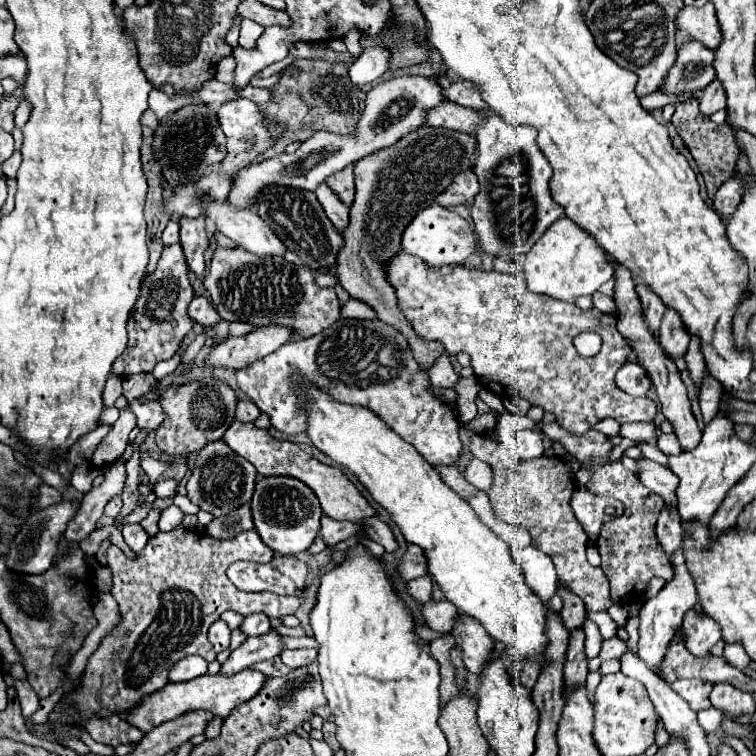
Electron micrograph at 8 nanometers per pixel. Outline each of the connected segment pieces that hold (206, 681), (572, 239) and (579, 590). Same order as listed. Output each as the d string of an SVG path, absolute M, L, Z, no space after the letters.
M242 669L234 675L218 673L218 675L202 675L202 677L184 681L184 683L168 683L164 689L142 699L142 703L138 707L134 707L132 711L126 713L126 719L134 727L138 727L142 733L148 733L156 725L176 719L178 715L184 715L184 711L192 711L192 709L208 709L214 715L226 719L232 709L236 709L238 705L250 701L254 695L258 695L258 691L264 687L264 681L266 681L264 673L252 671L252 669Z
M560 217L548 231L536 241L524 261L528 289L550 295L560 301L572 303L576 297L592 295L602 283L614 277L614 267L608 263L606 253L596 241L590 241L588 233L572 223L568 217Z
M486 431L484 435L472 433L470 451L476 459L492 467L492 485L488 497L494 515L514 527L528 529L532 545L554 561L558 581L568 591L578 595L588 611L608 609L612 605L608 579L600 567L594 567L586 561L588 535L570 507L572 493L576 491L576 481L574 477L570 477L564 459L542 455L538 459L520 461L518 457L510 455L496 439L496 433L490 431Z

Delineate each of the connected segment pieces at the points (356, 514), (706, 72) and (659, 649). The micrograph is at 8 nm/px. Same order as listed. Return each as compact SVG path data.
M234 421L228 427L228 431L224 433L224 443L232 451L236 451L238 455L246 457L256 467L256 473L258 473L256 481L262 479L262 477L286 475L286 477L294 477L294 479L306 483L316 493L316 497L320 499L322 511L332 519L346 519L346 521L364 523L364 517L376 515L376 511L368 505L368 501L362 497L362 493L350 483L350 479L340 469L320 463L318 459L314 459L308 453L304 453L292 441L284 441L284 439L272 437L268 429L258 429L254 423Z
M688 39L676 51L676 61L658 91L668 95L682 95L688 91L700 91L714 79L714 51L710 51L696 39Z
M682 547L672 553L670 563L672 563L672 569L674 569L672 581L668 581L668 583L658 591L658 595L654 595L652 599L648 599L648 601L644 603L644 607L640 609L638 657L640 657L640 659L648 665L648 669L650 669L652 673L656 673L656 675L660 673L660 663L664 661L668 643L672 641L676 627L680 627L684 613L686 613L688 609L692 609L694 603L698 601L696 587L694 587L694 579L690 577L690 573L688 573L688 569L686 569L686 559L684 559L684 549L682 549Z

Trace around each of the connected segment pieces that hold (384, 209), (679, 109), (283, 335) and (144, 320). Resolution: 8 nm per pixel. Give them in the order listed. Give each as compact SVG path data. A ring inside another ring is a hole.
M424 125L420 131L412 131L412 135L400 139L400 143L366 155L354 165L356 203L352 203L350 225L344 231L344 247L336 261L338 281L352 299L370 305L382 323L394 327L408 339L414 359L422 369L432 367L444 353L444 345L424 341L408 327L408 321L400 315L396 293L392 291L392 285L386 283L384 263L400 251L400 235L418 211L432 205L432 201L452 183L454 175L472 169L476 151L478 143L474 137Z
M690 97L684 103L676 105L676 113L672 115L672 125L676 127L684 145L692 153L692 157L698 165L698 171L702 173L702 177L706 181L708 195L714 197L714 193L720 189L720 185L732 177L732 171L736 167L736 141L734 141L732 127L716 125L714 121L710 121L710 117L702 115L696 97Z
M258 327L244 337L228 337L226 341L218 343L212 347L204 363L210 367L248 367L248 363L254 363L256 359L276 351L292 337L292 331L286 327Z
M180 243L166 245L156 271L142 281L140 297L128 319L128 345L114 361L112 371L120 377L128 377L134 373L152 371L158 361L170 359L178 351L182 339L192 331L192 321L188 317L188 303L192 297L194 291L188 281L188 263L182 247Z

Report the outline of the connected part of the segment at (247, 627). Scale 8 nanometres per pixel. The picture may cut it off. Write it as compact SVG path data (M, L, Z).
M252 613L252 615L248 615L248 617L242 621L240 629L242 629L248 637L264 635L264 633L270 631L270 619L268 619L268 615L264 615L264 613Z

